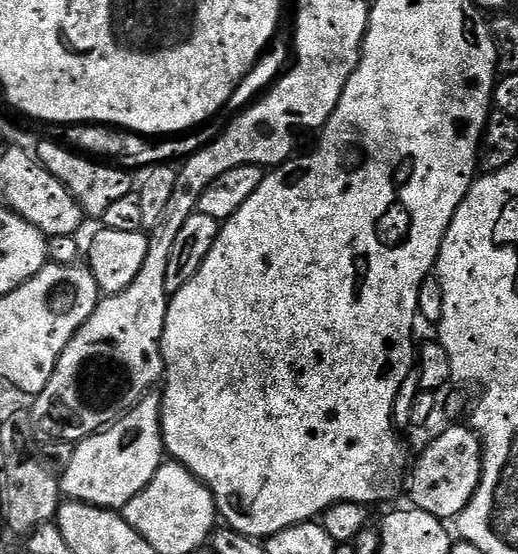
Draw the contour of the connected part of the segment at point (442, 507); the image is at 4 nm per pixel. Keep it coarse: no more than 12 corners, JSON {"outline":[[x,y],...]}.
{"outline":[[449,426],[412,463],[414,507],[455,520],[481,483],[476,430]]}

